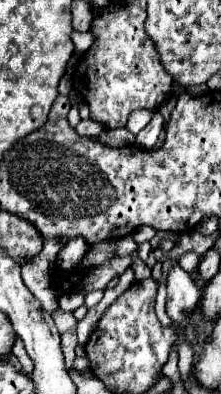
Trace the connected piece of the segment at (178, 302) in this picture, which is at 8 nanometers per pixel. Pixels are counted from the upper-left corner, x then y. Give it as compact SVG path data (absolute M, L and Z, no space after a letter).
M178 264L168 270L168 298L166 298L166 312L172 320L184 322L184 326L190 326L190 316L196 308L196 302L202 294L202 290L196 286L192 276L184 272Z

